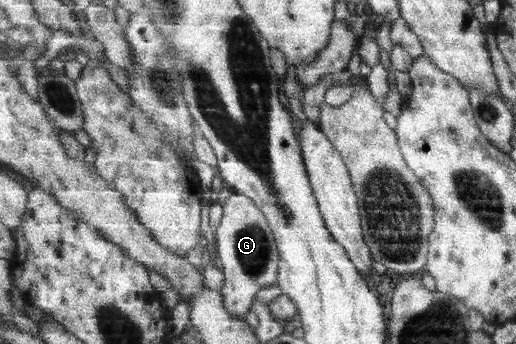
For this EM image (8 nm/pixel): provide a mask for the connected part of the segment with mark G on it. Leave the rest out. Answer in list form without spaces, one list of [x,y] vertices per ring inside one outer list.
[[[234,191],[225,202],[222,222],[215,232],[215,238],[218,257],[226,277],[220,292],[227,311],[235,319],[246,320],[257,293],[278,283],[280,253],[272,227],[253,199]]]

